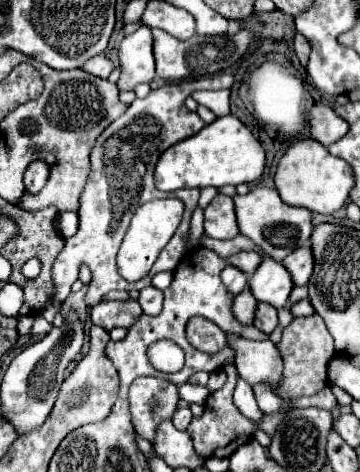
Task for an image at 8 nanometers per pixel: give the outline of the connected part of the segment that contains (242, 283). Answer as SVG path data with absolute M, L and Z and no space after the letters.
M227 265L227 267L221 271L221 281L225 283L225 287L227 287L233 295L241 293L241 291L247 287L247 275L245 275L241 269L233 267L233 265Z

